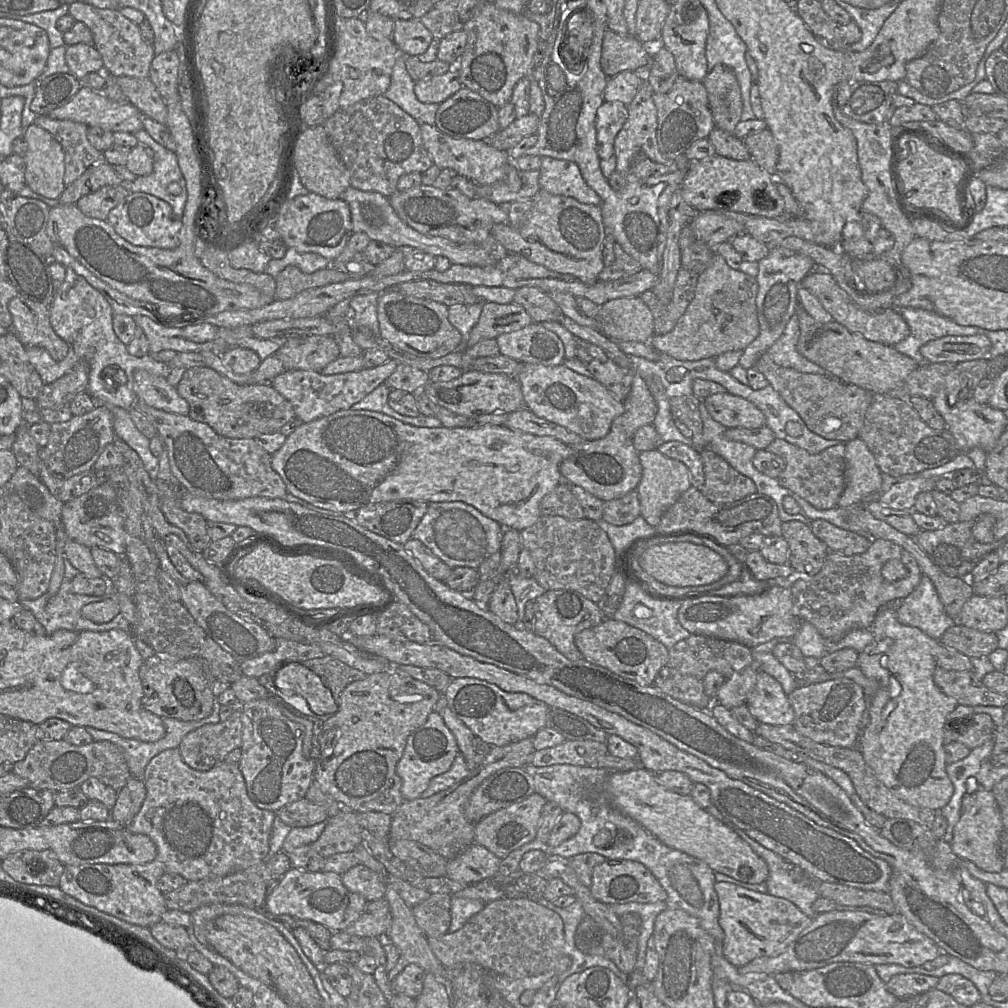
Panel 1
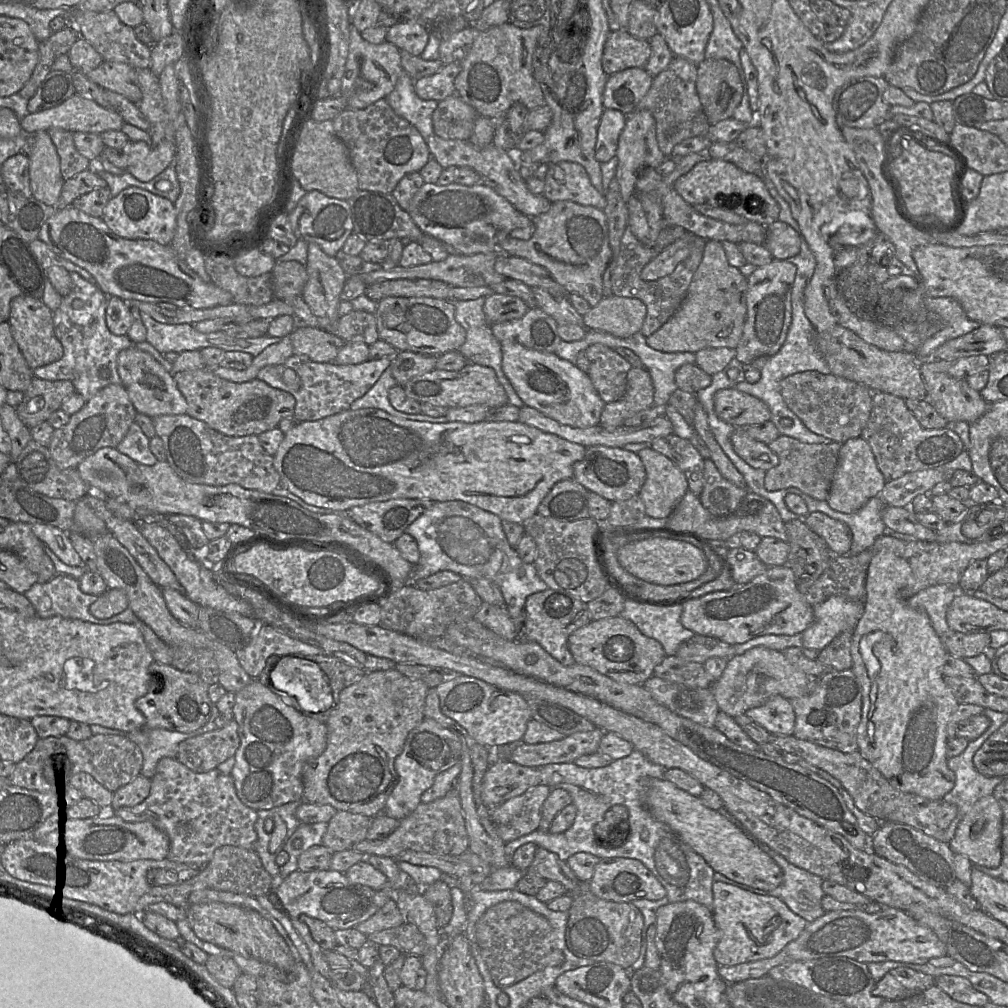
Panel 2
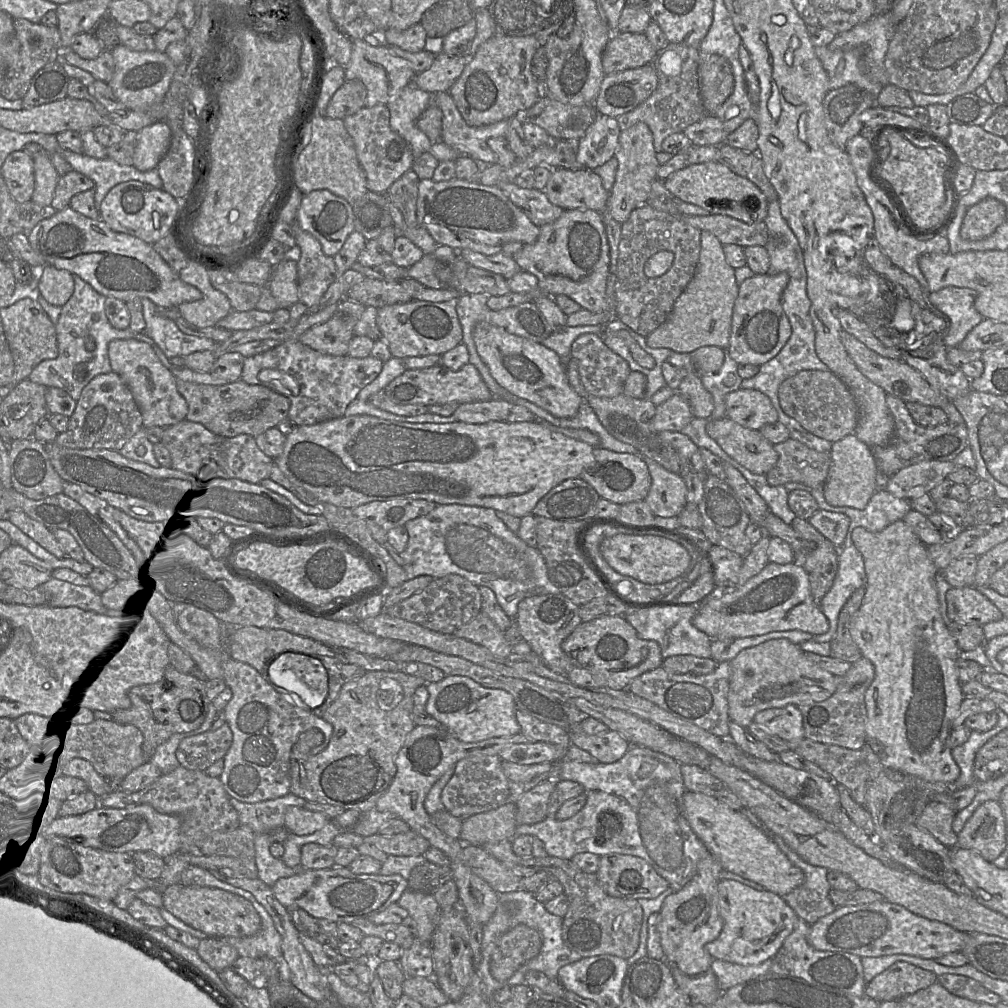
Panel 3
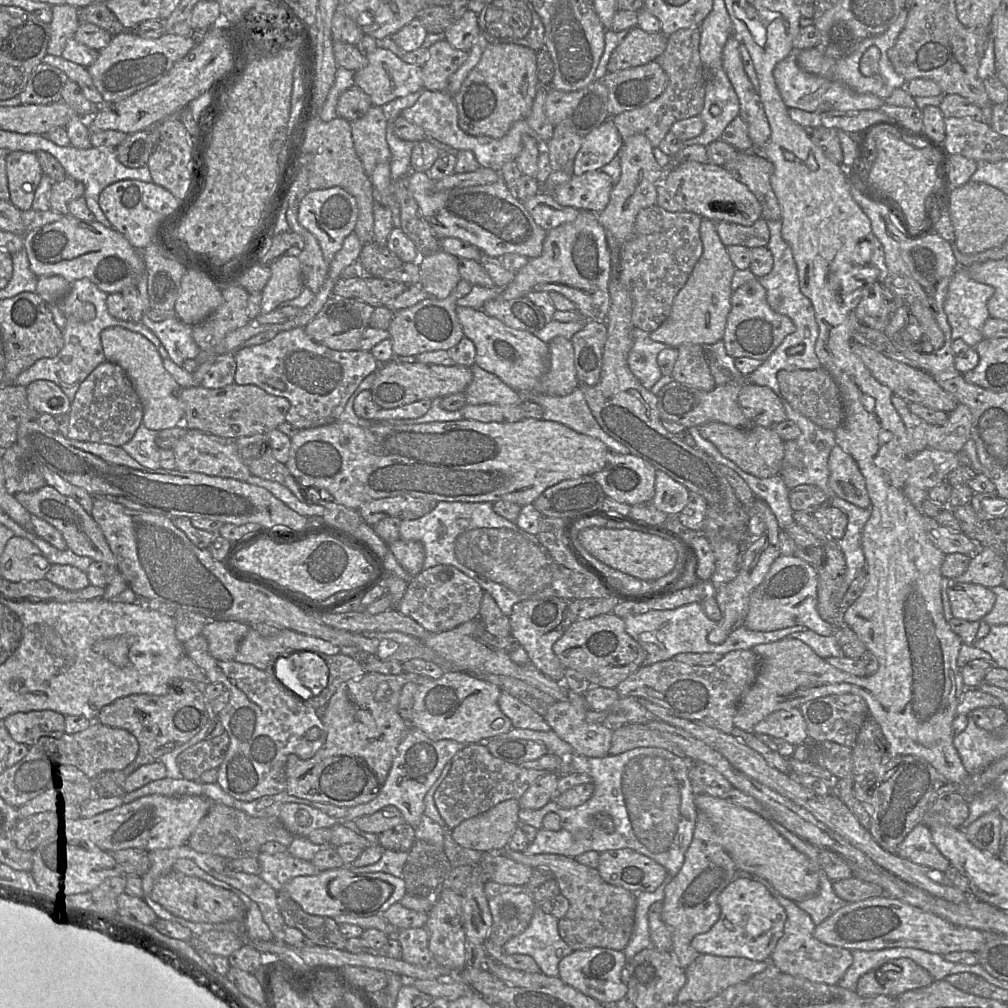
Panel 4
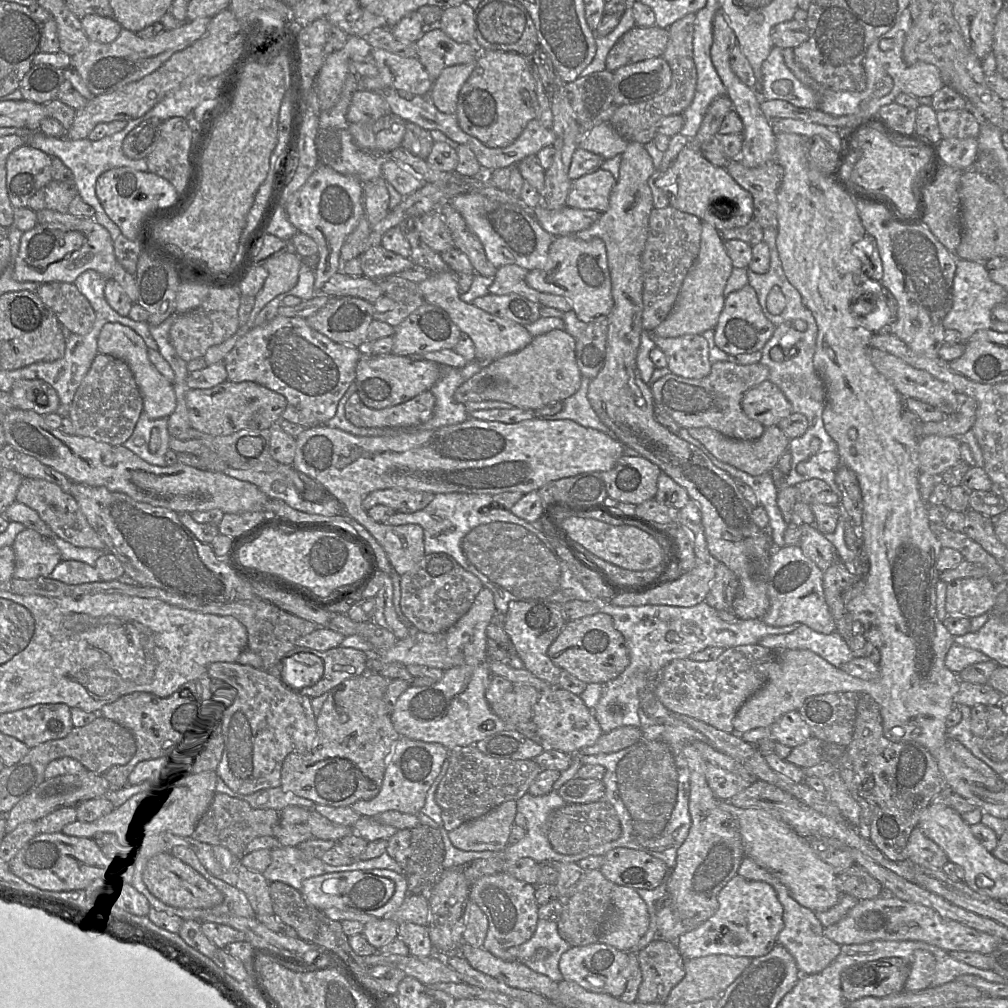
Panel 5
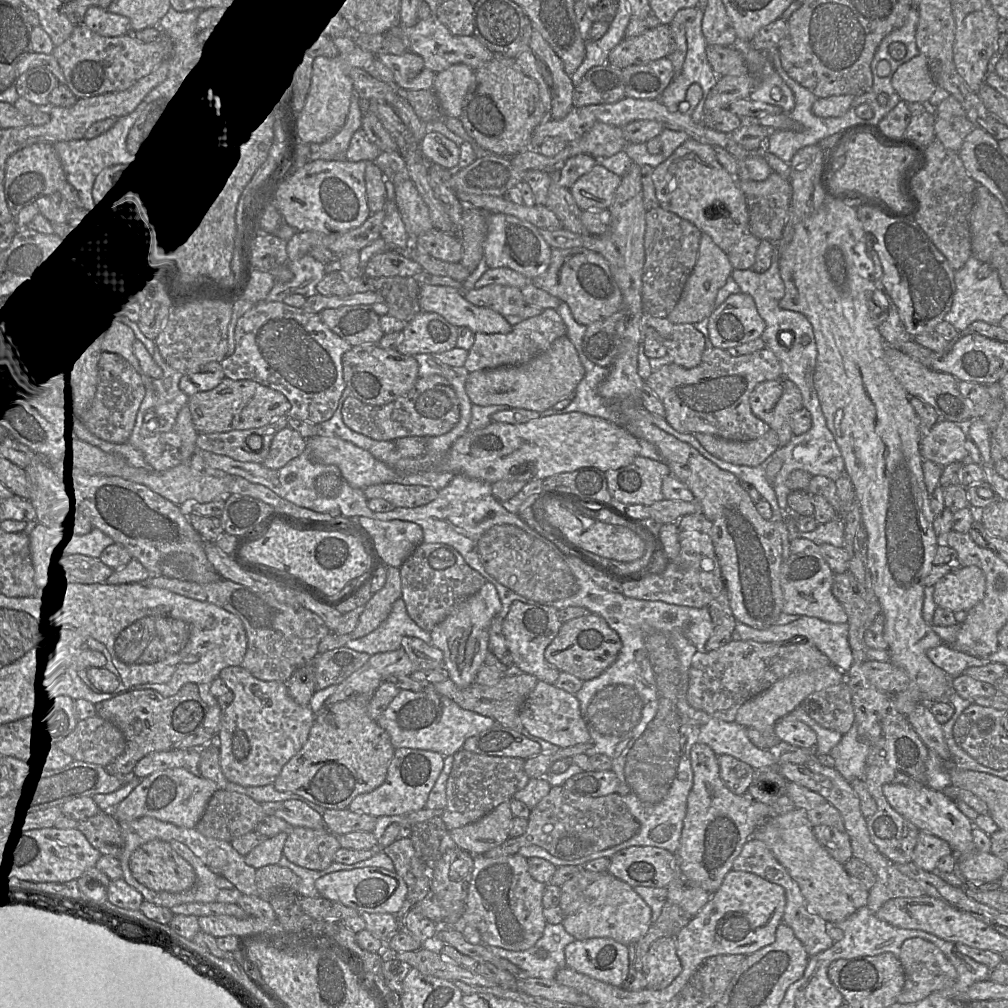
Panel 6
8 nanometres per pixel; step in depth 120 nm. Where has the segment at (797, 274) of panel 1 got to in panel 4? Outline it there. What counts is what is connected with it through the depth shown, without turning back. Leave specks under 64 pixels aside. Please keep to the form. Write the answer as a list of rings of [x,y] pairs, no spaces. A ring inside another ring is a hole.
[[[754,278],[733,291],[722,341],[727,353],[734,358],[748,357],[765,361],[784,338],[795,330],[795,324],[789,317],[777,313],[770,307],[765,288],[758,278]]]

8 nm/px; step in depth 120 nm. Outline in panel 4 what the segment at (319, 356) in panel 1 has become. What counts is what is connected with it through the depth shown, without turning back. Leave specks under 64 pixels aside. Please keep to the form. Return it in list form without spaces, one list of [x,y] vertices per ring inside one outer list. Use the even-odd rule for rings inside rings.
[[[332,296],[305,326],[306,334],[315,342],[337,351],[359,350],[360,339],[374,308],[358,299]]]

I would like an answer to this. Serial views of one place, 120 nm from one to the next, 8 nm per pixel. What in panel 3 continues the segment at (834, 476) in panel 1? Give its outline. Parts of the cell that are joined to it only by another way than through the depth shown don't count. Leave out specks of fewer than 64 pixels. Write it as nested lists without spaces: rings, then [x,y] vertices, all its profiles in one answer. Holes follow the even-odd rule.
[[[788,438],[775,444],[778,461],[766,474],[771,486],[799,482],[809,488],[824,485],[831,464],[830,452],[819,452],[800,441]]]

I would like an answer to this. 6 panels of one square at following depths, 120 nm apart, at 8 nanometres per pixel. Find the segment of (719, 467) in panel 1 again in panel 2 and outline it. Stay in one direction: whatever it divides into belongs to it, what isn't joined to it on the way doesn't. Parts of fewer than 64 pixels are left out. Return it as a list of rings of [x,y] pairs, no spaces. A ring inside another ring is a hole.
[[[711,458],[704,459],[703,490],[700,501],[716,517],[725,517],[736,510],[747,488],[740,488],[724,478]]]

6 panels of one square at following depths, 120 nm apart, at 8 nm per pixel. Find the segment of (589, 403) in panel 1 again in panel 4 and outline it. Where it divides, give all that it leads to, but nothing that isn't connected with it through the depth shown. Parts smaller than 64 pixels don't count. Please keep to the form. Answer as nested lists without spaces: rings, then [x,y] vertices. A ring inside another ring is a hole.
[[[457,306],[455,311],[464,336],[475,346],[475,364],[496,375],[518,393],[537,393],[536,386],[547,370],[549,345],[530,332],[506,326],[482,309]]]

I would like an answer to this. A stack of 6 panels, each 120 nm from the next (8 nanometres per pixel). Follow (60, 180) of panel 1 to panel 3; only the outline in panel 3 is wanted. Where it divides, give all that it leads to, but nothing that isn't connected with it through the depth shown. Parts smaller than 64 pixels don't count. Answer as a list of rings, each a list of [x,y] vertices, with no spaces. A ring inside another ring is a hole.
[[[50,154],[37,155],[34,158],[35,188],[32,201],[41,206],[50,206],[60,175],[53,166]]]

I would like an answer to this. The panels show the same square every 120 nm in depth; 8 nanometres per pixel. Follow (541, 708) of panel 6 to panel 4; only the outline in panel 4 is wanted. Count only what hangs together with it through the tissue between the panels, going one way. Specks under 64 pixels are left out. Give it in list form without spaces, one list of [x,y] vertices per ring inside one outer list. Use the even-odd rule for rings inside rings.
[[[556,701],[543,716],[551,730],[570,744],[576,755],[602,758],[609,754],[613,729],[586,721],[587,706]]]

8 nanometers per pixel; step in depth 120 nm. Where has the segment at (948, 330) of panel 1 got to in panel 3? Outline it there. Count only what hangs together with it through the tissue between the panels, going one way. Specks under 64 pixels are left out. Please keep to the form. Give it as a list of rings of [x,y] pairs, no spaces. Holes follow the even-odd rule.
[[[949,286],[929,295],[930,303],[951,321],[950,331],[944,339],[948,348],[959,346],[984,317],[975,308],[977,293],[970,288]]]

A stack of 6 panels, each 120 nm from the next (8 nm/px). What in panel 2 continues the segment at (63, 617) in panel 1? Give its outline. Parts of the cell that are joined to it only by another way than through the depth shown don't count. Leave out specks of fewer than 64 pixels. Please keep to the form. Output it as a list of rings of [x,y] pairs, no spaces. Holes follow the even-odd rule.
[[[56,573],[53,578],[45,583],[35,583],[24,593],[24,595],[35,608],[37,616],[41,618],[49,618],[59,615],[64,618],[79,619],[82,621],[103,625],[108,625],[115,622],[135,624],[135,621],[137,620],[137,617],[130,607],[110,618],[99,619],[94,617],[90,613],[89,607],[97,600],[98,596],[82,592],[78,580],[66,574]]]

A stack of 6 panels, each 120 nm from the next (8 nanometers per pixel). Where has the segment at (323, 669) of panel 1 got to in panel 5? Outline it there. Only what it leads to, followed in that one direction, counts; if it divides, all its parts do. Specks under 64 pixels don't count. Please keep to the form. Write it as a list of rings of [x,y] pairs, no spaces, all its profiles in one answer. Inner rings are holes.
[[[341,646],[323,652],[296,647],[293,652],[308,652],[323,660],[322,678],[313,686],[302,688],[299,691],[300,694],[311,699],[328,693],[348,679],[364,674],[367,671],[367,661],[370,656],[361,650]]]

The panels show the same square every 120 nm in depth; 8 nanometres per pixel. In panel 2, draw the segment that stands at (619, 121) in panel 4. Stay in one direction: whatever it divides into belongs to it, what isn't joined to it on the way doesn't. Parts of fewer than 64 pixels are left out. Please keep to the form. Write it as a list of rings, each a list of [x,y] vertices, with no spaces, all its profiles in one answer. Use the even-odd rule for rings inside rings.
[[[674,56],[668,67],[653,78],[648,92],[635,107],[635,110],[649,111],[654,117],[657,143],[666,157],[670,157],[673,148],[683,140],[705,137],[710,127],[697,94],[696,80],[697,65]]]

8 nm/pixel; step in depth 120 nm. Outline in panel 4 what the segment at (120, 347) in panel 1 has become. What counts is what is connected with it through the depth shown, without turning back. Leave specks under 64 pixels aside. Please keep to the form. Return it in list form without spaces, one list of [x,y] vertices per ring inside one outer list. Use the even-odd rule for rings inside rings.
[[[82,278],[73,282],[70,287],[70,293],[83,302],[93,304],[96,309],[95,318],[86,323],[79,322],[78,320],[67,320],[66,327],[62,330],[64,345],[60,352],[53,358],[43,358],[36,361],[32,366],[18,375],[13,381],[13,385],[26,387],[36,380],[49,380],[60,386],[72,402],[81,383],[97,366],[106,360],[101,344],[101,332],[106,328],[116,326],[143,335],[155,346],[160,357],[163,357],[164,360],[170,359],[160,340],[142,322],[123,321],[113,317],[107,309],[106,301],[108,294],[100,290],[88,278]]]

